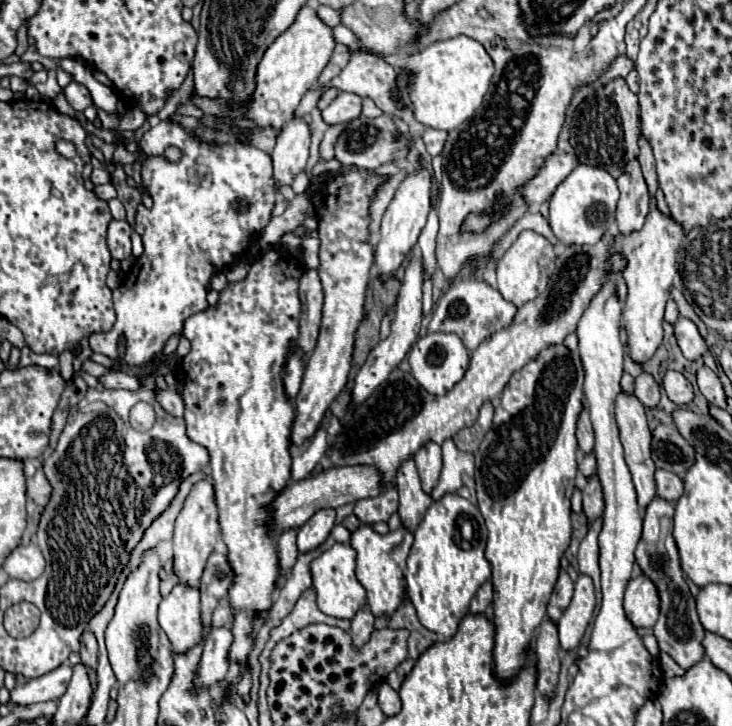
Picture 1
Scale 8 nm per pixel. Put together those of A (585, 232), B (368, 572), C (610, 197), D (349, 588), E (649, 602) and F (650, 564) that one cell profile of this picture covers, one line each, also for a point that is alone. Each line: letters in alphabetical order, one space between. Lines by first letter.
A C
B
D
E
F

